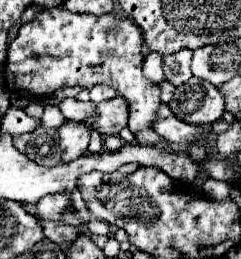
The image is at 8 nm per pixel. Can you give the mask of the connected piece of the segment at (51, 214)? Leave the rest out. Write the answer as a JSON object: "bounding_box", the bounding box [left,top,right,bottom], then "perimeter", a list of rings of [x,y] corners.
{"bounding_box":[36,193,68,221],"perimeter":[[[62,193],[46,195],[36,203],[36,215],[46,221],[56,221],[60,217],[60,213],[64,211],[66,203],[68,203],[68,197]]]}

